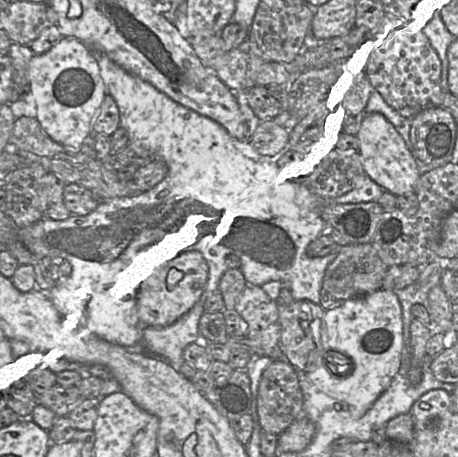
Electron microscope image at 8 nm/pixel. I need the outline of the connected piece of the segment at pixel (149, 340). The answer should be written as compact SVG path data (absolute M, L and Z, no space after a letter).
M204 291L197 302L173 323L166 326L142 324L142 344L146 350L169 363L182 364L183 350L199 337L198 323L210 292Z

